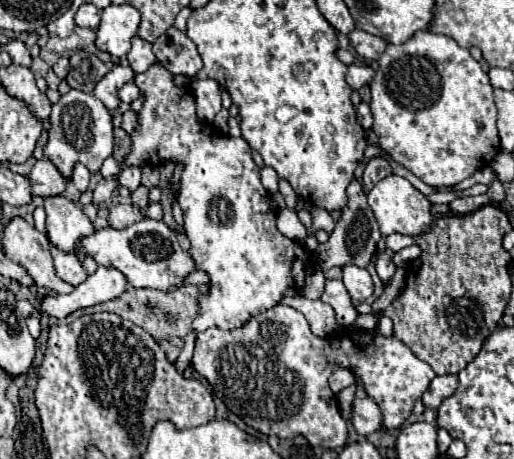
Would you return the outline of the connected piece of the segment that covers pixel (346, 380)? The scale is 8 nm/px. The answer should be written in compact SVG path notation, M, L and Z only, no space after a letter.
M336 370L336 372L332 372L330 388L332 388L334 394L338 394L340 390L344 390L350 384L354 384L354 376L352 376L350 370Z

